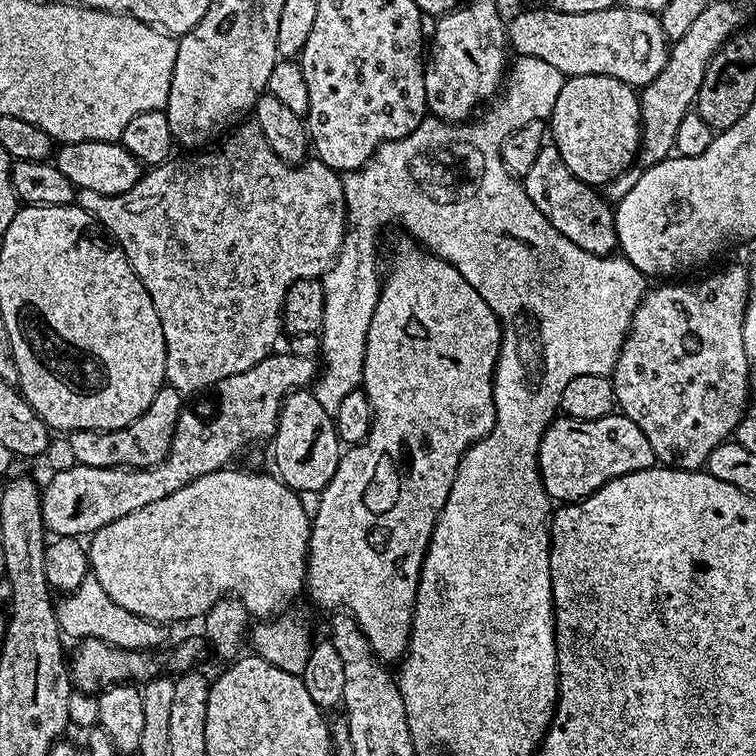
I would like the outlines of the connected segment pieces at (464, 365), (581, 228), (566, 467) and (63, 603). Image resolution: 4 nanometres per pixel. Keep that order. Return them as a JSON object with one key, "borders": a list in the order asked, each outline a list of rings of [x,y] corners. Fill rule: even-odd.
{"borders":[[[[400,234],[396,240],[396,245],[392,248],[392,257],[388,260],[388,272],[383,273],[382,283],[380,285],[380,297],[378,298],[378,306],[374,306],[374,318],[367,328],[366,334],[366,358],[364,359],[364,393],[370,398],[370,406],[372,407],[372,425],[366,434],[366,438],[360,444],[353,444],[341,455],[338,462],[338,470],[334,470],[334,478],[330,478],[330,482],[325,486],[324,491],[319,493],[318,500],[320,505],[317,506],[316,512],[311,517],[312,533],[310,534],[310,542],[308,543],[308,575],[306,577],[306,596],[309,596],[314,603],[320,608],[332,608],[331,610],[343,610],[348,612],[356,621],[362,630],[362,634],[366,634],[366,638],[370,642],[370,646],[375,650],[378,659],[385,662],[403,661],[404,653],[408,651],[408,639],[412,636],[412,611],[416,605],[416,593],[420,591],[420,571],[424,565],[424,556],[428,552],[428,543],[432,537],[432,531],[436,525],[436,519],[442,514],[442,510],[446,506],[446,498],[450,494],[450,486],[454,486],[454,478],[456,471],[460,465],[460,459],[468,453],[469,448],[473,444],[478,443],[486,434],[492,432],[492,427],[496,421],[496,403],[492,397],[492,379],[496,373],[496,363],[500,357],[500,320],[494,314],[494,310],[490,310],[490,306],[486,306],[486,298],[482,298],[482,294],[478,294],[478,290],[474,290],[466,278],[462,278],[462,274],[458,274],[458,270],[450,262],[446,262],[441,256],[436,256],[427,248],[416,243],[411,236]]],[[[545,143],[544,148],[534,161],[534,166],[522,178],[522,183],[530,202],[574,246],[586,250],[595,256],[610,256],[617,251],[616,214],[613,205],[593,185],[582,182],[570,174],[570,166],[562,162],[555,144]]],[[[560,414],[542,434],[536,464],[549,501],[575,502],[586,499],[614,478],[657,467],[658,461],[646,434],[622,414],[593,420]]],[[[91,574],[83,580],[78,589],[61,597],[55,605],[61,633],[73,640],[94,639],[102,640],[110,645],[118,645],[122,649],[138,649],[153,651],[159,649],[167,636],[169,629],[155,620],[132,615],[128,610],[118,606],[102,588],[96,576]]]]}

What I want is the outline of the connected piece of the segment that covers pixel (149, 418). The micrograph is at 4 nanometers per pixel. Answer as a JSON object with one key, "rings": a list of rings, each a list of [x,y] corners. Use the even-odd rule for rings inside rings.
{"rings":[[[167,386],[160,388],[158,394],[154,394],[154,402],[150,402],[148,409],[143,412],[130,426],[110,430],[109,432],[99,432],[98,430],[78,430],[77,432],[67,433],[70,446],[74,449],[74,458],[77,464],[86,466],[98,466],[99,468],[149,468],[158,462],[162,462],[168,456],[172,448],[172,439],[176,423],[182,411],[182,394],[177,388]]]}

